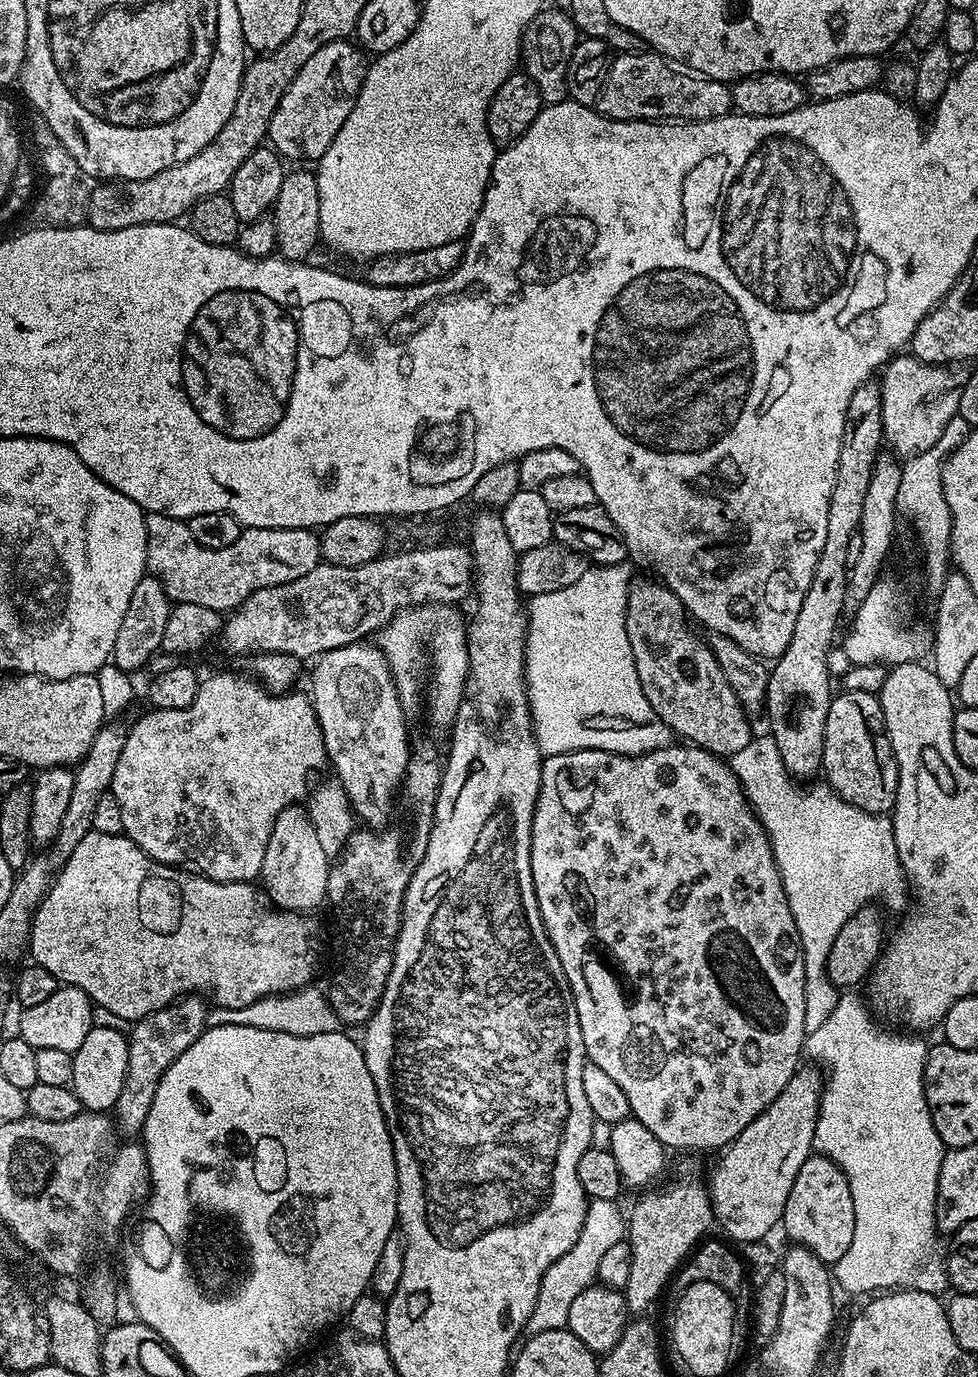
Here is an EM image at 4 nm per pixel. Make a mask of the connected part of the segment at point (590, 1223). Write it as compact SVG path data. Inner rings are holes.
M589 1200L586 1218L582 1222L582 1232L578 1234L578 1242L574 1242L574 1246L570 1246L570 1250L566 1250L566 1254L562 1254L562 1258L558 1258L558 1262L554 1262L554 1266L550 1266L546 1274L542 1274L542 1286L538 1286L538 1300L534 1302L534 1310L528 1319L527 1331L529 1333L568 1327L570 1305L574 1302L574 1298L578 1298L582 1290L591 1288L597 1283L598 1262L602 1262L602 1254L606 1254L614 1245L625 1239L626 1216L623 1211L620 1213L620 1206L614 1200Z

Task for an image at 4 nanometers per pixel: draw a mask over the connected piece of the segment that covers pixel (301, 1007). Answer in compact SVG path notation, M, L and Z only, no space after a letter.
M316 986L300 988L297 992L283 992L281 996L258 998L258 1002L250 1002L250 1006L237 1008L213 1007L206 1014L206 1025L209 1028L218 1026L254 1026L254 1030L278 1030L282 1034L295 1036L313 1036L327 1032L341 1031L342 1025L331 1002L323 991Z

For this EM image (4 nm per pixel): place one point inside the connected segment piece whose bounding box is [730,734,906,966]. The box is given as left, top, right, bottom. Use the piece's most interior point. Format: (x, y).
(833, 858)

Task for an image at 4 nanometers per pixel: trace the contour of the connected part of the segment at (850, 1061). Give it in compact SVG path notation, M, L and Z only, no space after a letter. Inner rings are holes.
M844 994L840 1001L832 1008L832 1013L817 1026L816 1029L809 1031L806 1036L806 1056L808 1056L815 1062L823 1071L826 1073L826 1079L822 1084L822 1091L820 1093L820 1109L818 1110L818 1122L816 1123L816 1129L814 1130L814 1142L812 1143L813 1149L819 1155L828 1156L836 1163L839 1168L841 1168L846 1174L846 1178L850 1182L850 1194L854 1198L854 1242L850 1242L850 1250L846 1250L846 1254L842 1254L842 1258L838 1258L838 1262L834 1265L834 1280L837 1285L840 1284L848 1292L872 1292L868 1294L880 1294L885 1290L915 1290L917 1292L931 1292L933 1294L943 1293L943 1288L947 1289L949 1287L948 1273L946 1271L945 1265L943 1263L936 1264L936 1236L938 1237L938 1229L936 1227L936 1191L938 1190L938 1174L942 1170L942 1162L944 1161L945 1147L942 1142L942 1138L938 1138L938 1130L934 1130L934 1122L930 1118L930 1110L928 1109L928 1103L924 1097L924 1059L928 1057L929 1045L927 1043L923 1044L920 1040L915 1040L912 1036L891 1036L888 1032L879 1032L878 1029L872 1028L872 1016L868 1013L869 1005L859 1000L858 997L852 996L856 994Z

